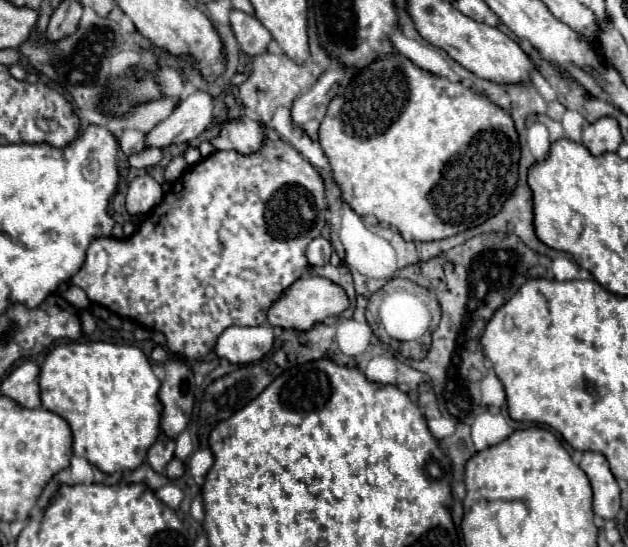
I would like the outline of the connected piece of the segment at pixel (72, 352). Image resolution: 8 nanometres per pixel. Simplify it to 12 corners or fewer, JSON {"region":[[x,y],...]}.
{"region":[[63,342],[41,406],[73,454],[135,470],[157,440],[159,384],[137,346]]}

